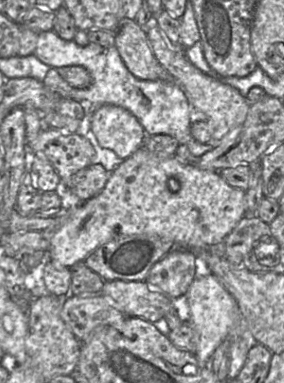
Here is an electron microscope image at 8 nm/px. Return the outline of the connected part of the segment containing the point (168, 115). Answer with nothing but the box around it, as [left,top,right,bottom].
[33,31,219,157]

